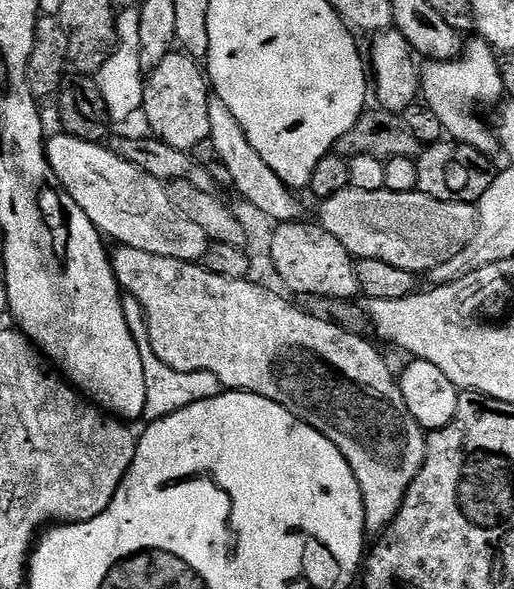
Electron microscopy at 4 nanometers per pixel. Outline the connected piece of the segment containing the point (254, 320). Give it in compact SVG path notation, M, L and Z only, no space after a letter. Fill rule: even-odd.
M118 246L112 261L119 286L142 304L150 328L149 347L165 366L176 372L212 372L223 387L264 396L316 428L340 448L361 484L367 531L378 536L390 526L426 463L428 434L408 410L396 374L368 339L326 318L305 314L276 291L257 286L254 280L216 276L197 262L172 260L127 246Z

